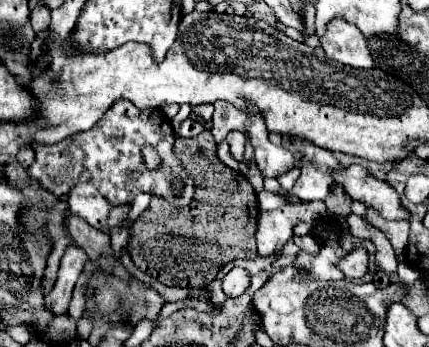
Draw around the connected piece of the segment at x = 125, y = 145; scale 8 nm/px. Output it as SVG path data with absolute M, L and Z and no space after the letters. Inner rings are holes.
M115 101L115 105L111 105L111 109L97 121L93 129L71 135L55 145L35 143L33 151L37 159L27 171L43 189L51 191L59 199L65 199L73 185L89 181L111 205L131 203L137 193L151 193L165 197L173 207L185 207L193 199L193 181L173 155L173 143L173 127L163 111L137 109L131 105L131 101ZM147 145L151 145L161 157L161 165L157 169L147 169L143 161L141 151ZM175 181L181 181L183 185L179 195L173 191Z

